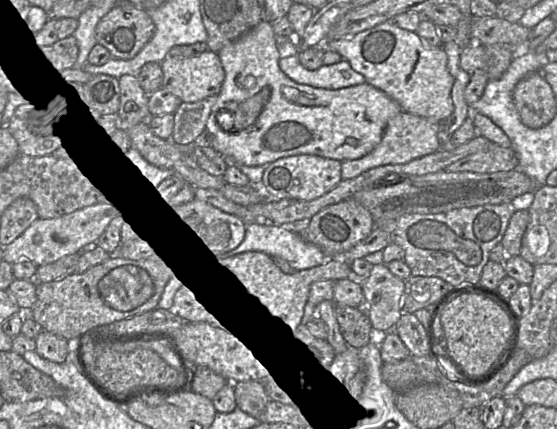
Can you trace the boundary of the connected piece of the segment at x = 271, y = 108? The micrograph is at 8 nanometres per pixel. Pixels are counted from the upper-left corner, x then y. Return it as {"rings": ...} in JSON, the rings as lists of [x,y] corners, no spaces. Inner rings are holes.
{"rings":[[[265,18],[217,54],[225,79],[206,122],[205,134],[197,143],[208,143],[236,165],[268,165],[280,158],[302,154],[341,162],[359,159],[379,144],[388,121],[402,110],[386,93],[368,82],[331,90],[290,79],[279,67],[281,57],[273,23]],[[265,86],[271,88],[271,95],[255,122],[237,132],[222,129],[218,115],[222,111],[236,112],[240,103]]]}

